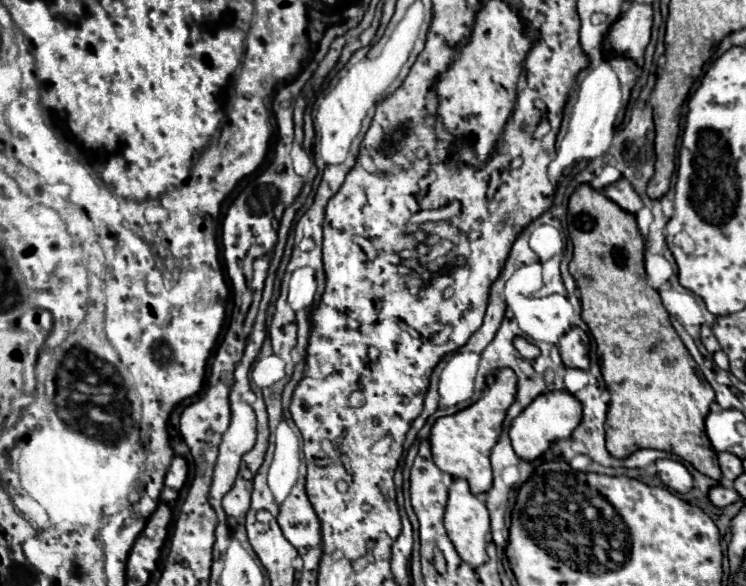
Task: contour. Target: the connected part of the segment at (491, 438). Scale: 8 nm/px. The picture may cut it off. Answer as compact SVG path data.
M502 368L494 380L492 386L482 394L482 398L468 408L442 416L432 426L432 456L436 466L442 472L448 472L454 478L464 478L470 484L472 494L488 492L492 486L492 468L490 468L490 450L498 442L498 436L502 432L502 422L506 416L508 406L514 402L516 396L516 374L510 368Z

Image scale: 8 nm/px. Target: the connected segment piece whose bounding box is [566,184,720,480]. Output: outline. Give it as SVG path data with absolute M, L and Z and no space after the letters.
M580 184L568 202L568 234L574 244L570 274L578 284L582 302L582 320L588 324L598 354L602 358L602 376L612 394L606 418L606 448L612 456L624 458L642 448L672 452L690 462L696 470L720 480L716 450L705 430L705 418L715 400L711 385L698 376L698 364L676 334L660 294L648 284L644 270L644 238L636 226L636 218L616 202L594 190L590 184Z

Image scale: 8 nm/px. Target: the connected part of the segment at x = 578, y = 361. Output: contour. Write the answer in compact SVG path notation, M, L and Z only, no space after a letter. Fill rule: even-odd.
M572 328L570 332L566 332L560 340L558 340L558 350L562 356L564 366L568 368L580 368L580 370L588 370L588 352L584 348L582 342L582 330L580 328Z

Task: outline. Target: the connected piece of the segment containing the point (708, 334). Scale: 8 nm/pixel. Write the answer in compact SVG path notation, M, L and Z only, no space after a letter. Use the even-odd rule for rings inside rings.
M702 324L702 344L706 346L706 350L710 352L710 354L714 354L714 352L718 352L720 350L720 344L718 344L718 340L714 338L714 334L712 334L712 330L710 330L710 326L708 324Z

